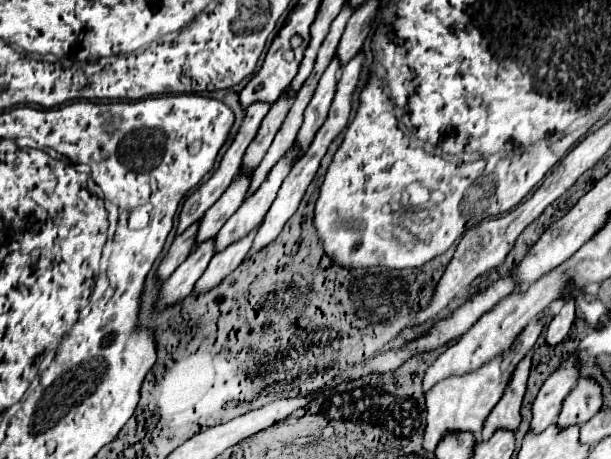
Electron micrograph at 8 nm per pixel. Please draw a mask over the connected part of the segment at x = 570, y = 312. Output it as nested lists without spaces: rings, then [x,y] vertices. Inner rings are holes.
[[[570,298],[570,300],[564,302],[562,310],[552,318],[552,322],[550,322],[548,330],[546,330],[546,340],[548,340],[548,344],[556,346],[558,342],[562,342],[564,336],[568,334],[570,326],[572,326],[572,322],[574,322],[574,318],[576,318],[576,316],[574,316],[574,298]]]

